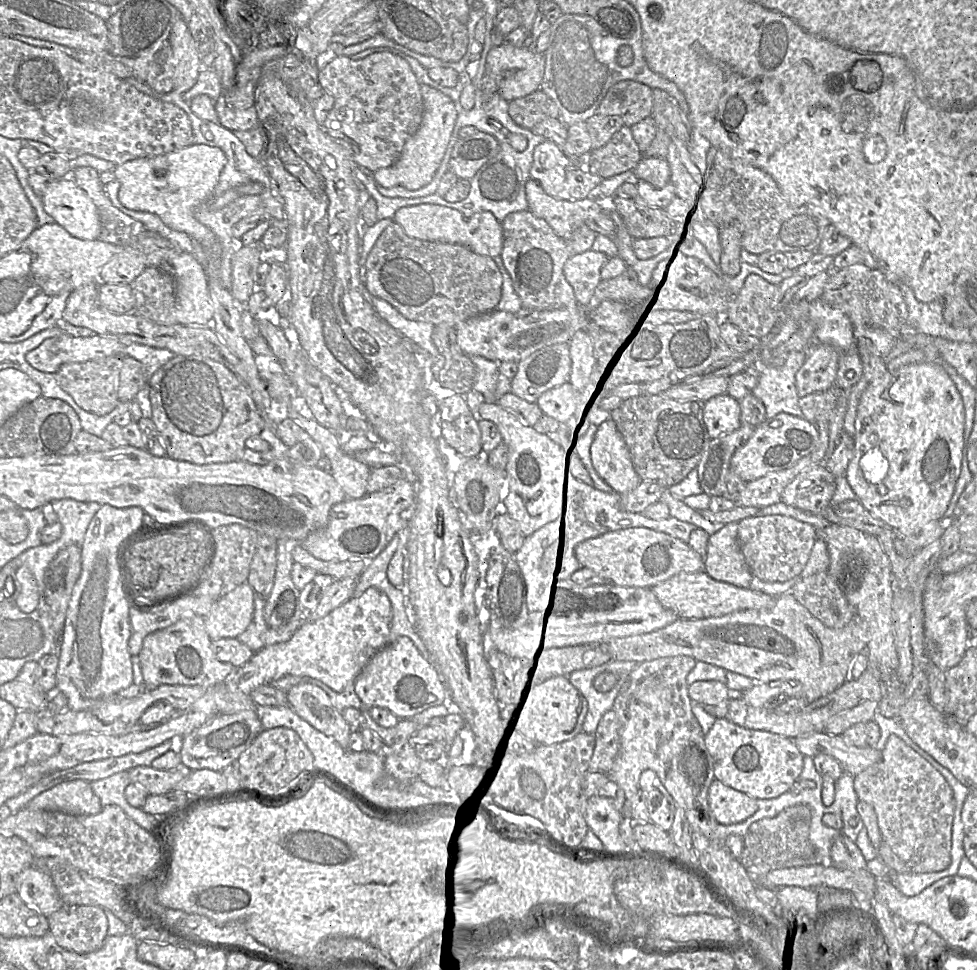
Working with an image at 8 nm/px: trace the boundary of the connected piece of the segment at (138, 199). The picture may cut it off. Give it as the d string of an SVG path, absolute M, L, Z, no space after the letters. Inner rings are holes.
M190 144L163 155L128 161L116 166L113 174L120 183L118 198L125 207L156 214L168 227L186 233L205 251L220 253L217 236L197 219L196 212L212 198L225 164L226 156L220 148ZM157 170L165 170L165 174L158 176Z

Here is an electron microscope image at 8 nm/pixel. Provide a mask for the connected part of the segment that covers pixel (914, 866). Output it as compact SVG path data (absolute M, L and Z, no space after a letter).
M891 735L882 750L881 760L854 776L854 789L859 801L864 801L874 808L883 842L890 846L910 872L932 873L949 867L955 799L945 778L927 760L900 738Z

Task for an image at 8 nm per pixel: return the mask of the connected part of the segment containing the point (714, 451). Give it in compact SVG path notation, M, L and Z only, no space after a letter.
M750 424L734 432L713 438L695 468L703 493L738 502L746 482L731 468L735 451L754 434L757 427Z

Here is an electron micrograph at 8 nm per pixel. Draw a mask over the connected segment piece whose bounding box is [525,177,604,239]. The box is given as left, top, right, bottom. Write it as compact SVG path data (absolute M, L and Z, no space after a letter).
M530 177L525 183L528 210L544 219L563 239L573 236L584 224L587 216L604 211L598 198L588 196L579 200L564 200L548 195L540 184Z

